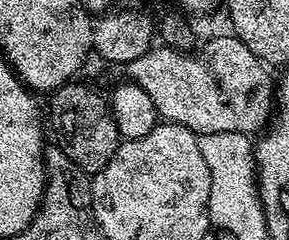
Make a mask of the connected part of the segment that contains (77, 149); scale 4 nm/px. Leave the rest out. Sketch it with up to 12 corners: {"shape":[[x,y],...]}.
{"shape":[[86,84],[49,93],[53,143],[81,172],[104,170],[120,137]]}

